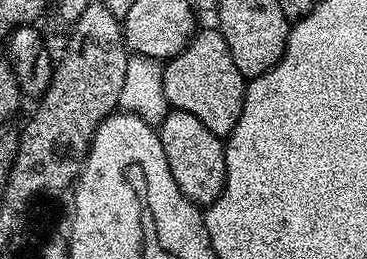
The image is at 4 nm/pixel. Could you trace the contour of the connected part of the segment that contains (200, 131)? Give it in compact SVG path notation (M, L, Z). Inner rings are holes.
M176 109L166 111L156 132L163 145L163 153L167 153L167 165L171 165L171 177L175 177L175 185L179 185L183 197L187 197L192 203L198 205L215 202L221 196L221 190L225 184L225 144L222 136L211 133L211 129L207 129L207 125L199 121L199 117Z

